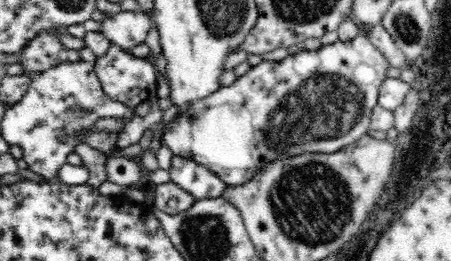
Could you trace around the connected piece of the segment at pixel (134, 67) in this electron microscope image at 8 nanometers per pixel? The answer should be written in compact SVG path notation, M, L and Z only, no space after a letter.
M111 44L103 55L96 56L94 59L94 70L103 95L128 109L136 109L156 93L154 57L152 59L131 56L126 58L116 45Z

